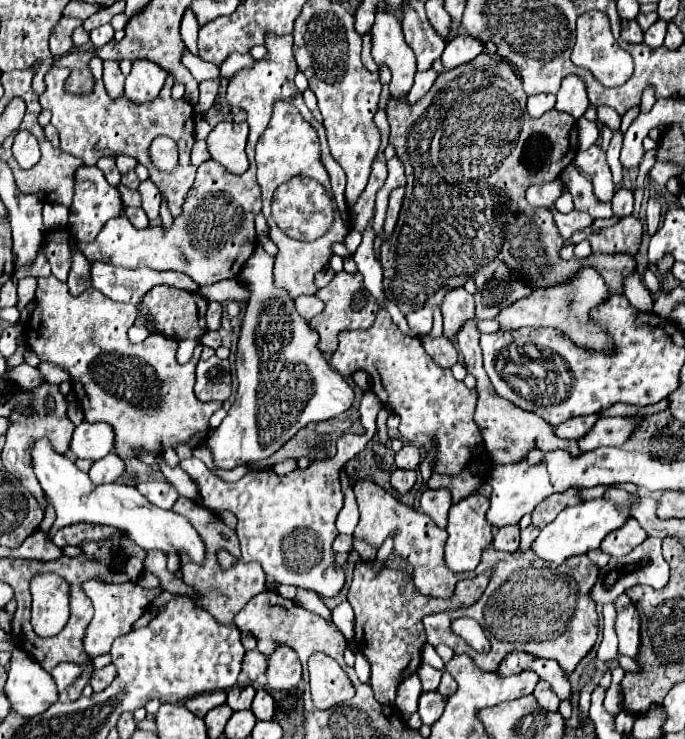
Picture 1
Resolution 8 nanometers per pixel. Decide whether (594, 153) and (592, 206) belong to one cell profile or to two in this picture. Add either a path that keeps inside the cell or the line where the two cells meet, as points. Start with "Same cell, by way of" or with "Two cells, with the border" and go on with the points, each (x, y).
Two cells, with the border (574, 161), (576, 167), (586, 177), (590, 178), (595, 196), (601, 202), (610, 202)

